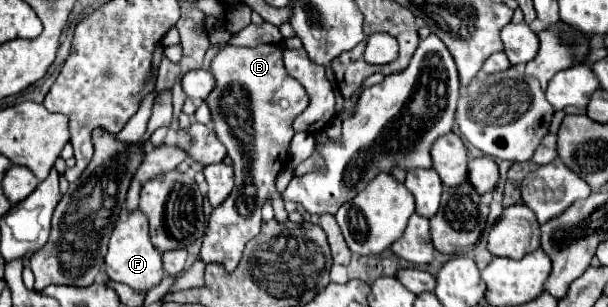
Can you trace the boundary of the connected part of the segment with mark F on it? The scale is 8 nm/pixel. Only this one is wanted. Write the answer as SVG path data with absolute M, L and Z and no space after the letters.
M136 209L128 211L124 219L118 219L114 225L114 231L108 241L108 253L106 253L106 273L112 281L130 285L132 289L148 291L156 287L162 281L162 253L150 243L148 233L148 217Z

